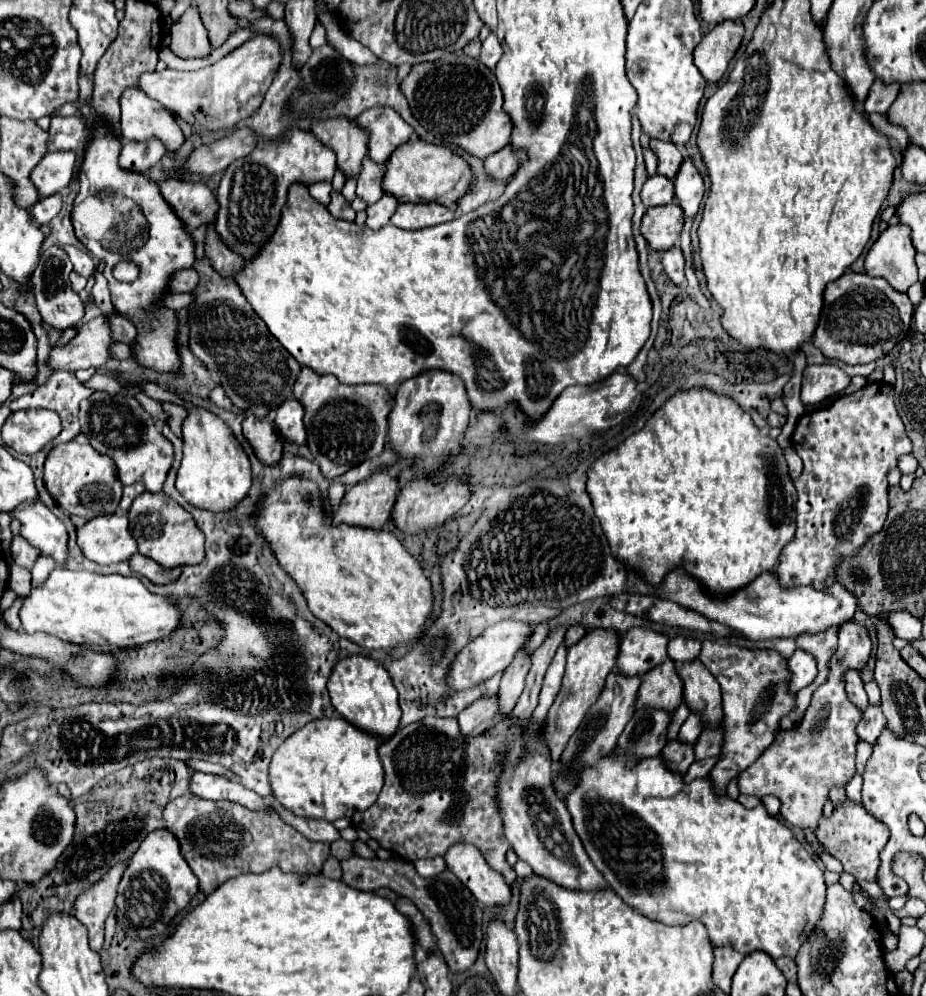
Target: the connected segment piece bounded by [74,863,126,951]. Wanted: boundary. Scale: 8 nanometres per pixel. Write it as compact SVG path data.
M126 863L116 865L116 869L110 869L110 873L108 873L108 877L104 877L104 881L92 885L92 889L88 889L88 893L82 893L76 899L74 917L88 929L92 951L100 951L100 947L102 947L104 921L106 921L108 913L114 911L116 887L122 879L124 869L126 869Z

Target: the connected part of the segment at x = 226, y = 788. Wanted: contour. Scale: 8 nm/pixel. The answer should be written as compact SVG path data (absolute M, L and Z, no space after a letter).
M196 771L190 779L190 791L202 799L236 801L236 803L248 805L250 809L254 809L256 805L266 805L264 797L252 793L250 789L244 789L244 785L240 785L236 779L228 779L212 773Z

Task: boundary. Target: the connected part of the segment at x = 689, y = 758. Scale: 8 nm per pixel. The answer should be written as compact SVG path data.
M678 739L666 743L666 747L662 749L660 759L664 761L664 765L668 769L672 769L674 773L686 773L688 767L694 763L694 753L692 753L692 745L684 745Z

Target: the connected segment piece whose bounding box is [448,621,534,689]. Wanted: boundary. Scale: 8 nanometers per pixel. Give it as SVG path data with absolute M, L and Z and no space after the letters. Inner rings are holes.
M500 621L498 625L488 627L476 641L472 641L470 645L464 647L464 651L460 651L460 655L456 657L448 673L448 683L452 685L452 689L470 689L472 685L486 681L488 677L506 669L512 663L514 655L524 645L524 641L530 639L532 633L534 633L534 627L522 621Z

